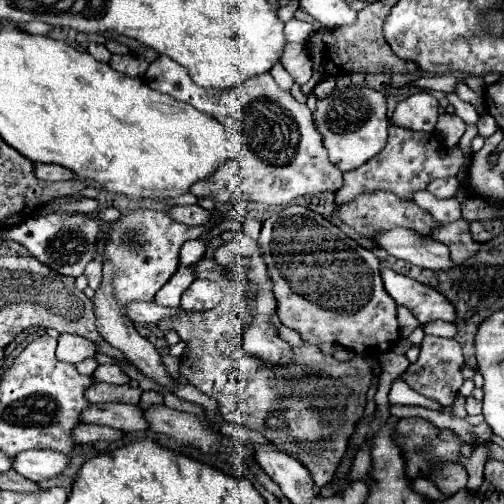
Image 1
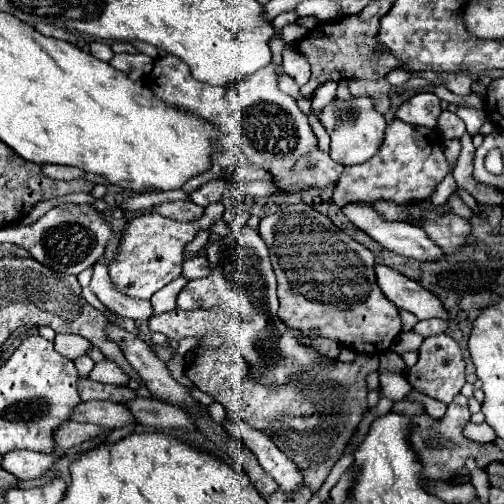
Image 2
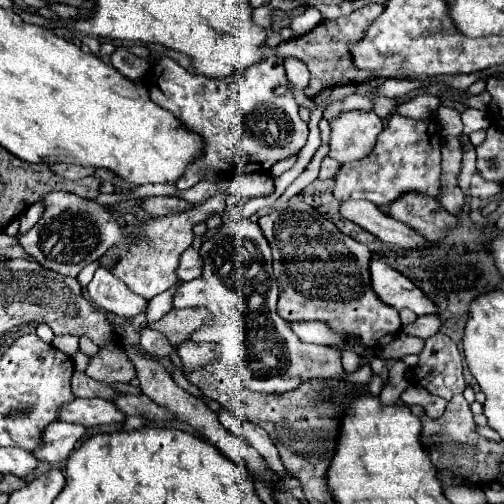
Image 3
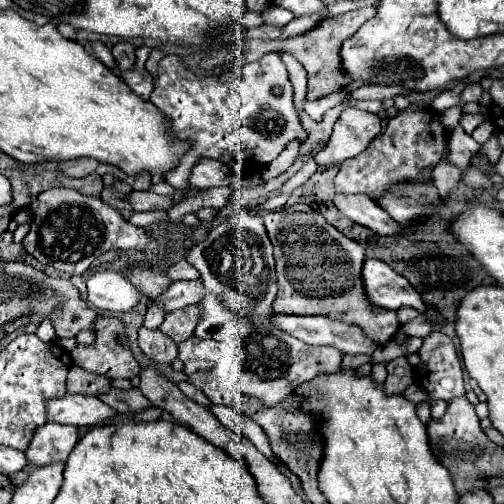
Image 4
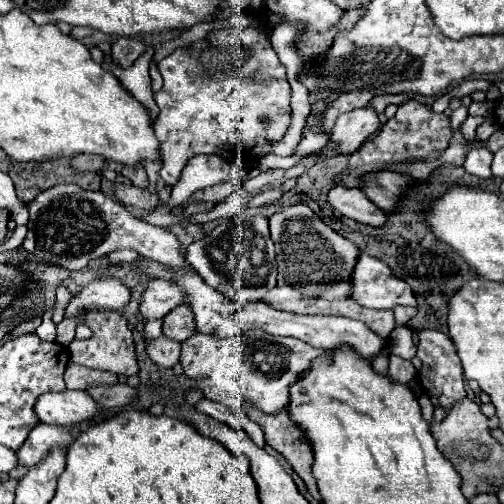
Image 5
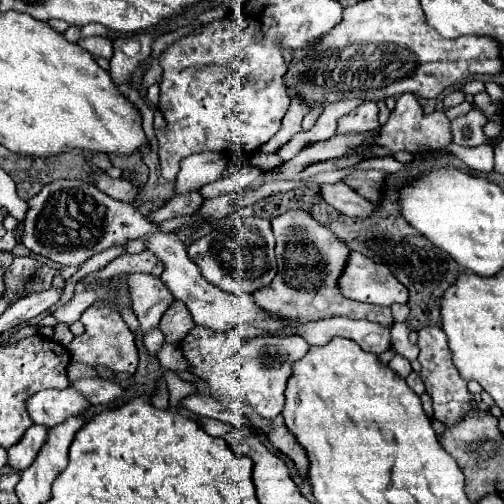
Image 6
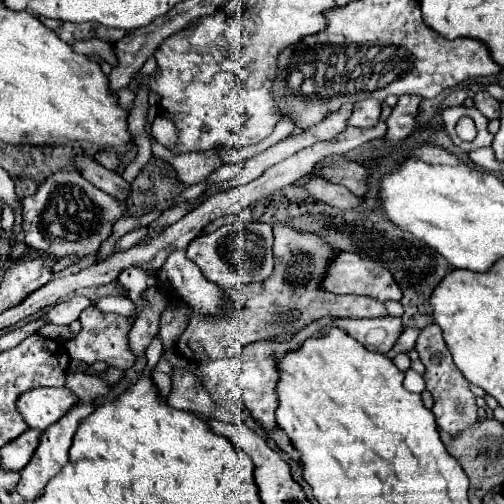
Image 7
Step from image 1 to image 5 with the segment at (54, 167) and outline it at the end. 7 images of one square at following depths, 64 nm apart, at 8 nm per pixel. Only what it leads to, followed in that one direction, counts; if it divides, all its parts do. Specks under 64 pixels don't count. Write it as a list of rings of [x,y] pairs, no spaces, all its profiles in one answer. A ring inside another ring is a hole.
[[[78,154],[74,160],[72,160],[72,166],[80,172],[84,170],[92,170],[92,172],[98,172],[102,170],[104,166],[104,158],[102,156],[94,156],[94,154]]]

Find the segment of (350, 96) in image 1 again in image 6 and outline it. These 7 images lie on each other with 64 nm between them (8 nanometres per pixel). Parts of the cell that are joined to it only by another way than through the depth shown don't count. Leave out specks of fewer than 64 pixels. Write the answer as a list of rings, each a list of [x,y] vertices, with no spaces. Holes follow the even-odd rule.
[[[362,102],[356,110],[340,118],[338,132],[368,132],[378,128],[378,106],[376,102]]]

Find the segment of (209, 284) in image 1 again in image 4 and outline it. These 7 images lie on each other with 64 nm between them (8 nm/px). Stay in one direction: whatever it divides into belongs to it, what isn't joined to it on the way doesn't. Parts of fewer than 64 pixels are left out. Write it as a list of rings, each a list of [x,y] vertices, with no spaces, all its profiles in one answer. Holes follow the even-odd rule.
[[[200,280],[192,282],[172,282],[166,290],[162,290],[154,302],[164,310],[164,312],[174,312],[178,308],[198,304],[200,296],[204,294],[204,286]]]

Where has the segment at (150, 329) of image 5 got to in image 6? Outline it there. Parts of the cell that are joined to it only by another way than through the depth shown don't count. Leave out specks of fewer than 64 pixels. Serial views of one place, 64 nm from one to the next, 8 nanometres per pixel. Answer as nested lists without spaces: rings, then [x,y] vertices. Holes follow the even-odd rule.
[[[154,328],[152,332],[148,332],[146,338],[144,338],[144,346],[146,346],[148,354],[158,354],[162,342],[164,342],[164,334],[158,328]]]

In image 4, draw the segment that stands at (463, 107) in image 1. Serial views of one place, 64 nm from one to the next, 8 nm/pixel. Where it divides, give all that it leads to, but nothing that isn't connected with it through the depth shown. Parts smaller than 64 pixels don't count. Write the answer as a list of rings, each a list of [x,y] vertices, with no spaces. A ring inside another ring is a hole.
[[[464,114],[464,118],[460,120],[462,128],[466,134],[472,134],[476,126],[480,126],[484,122],[484,116],[482,114]]]

